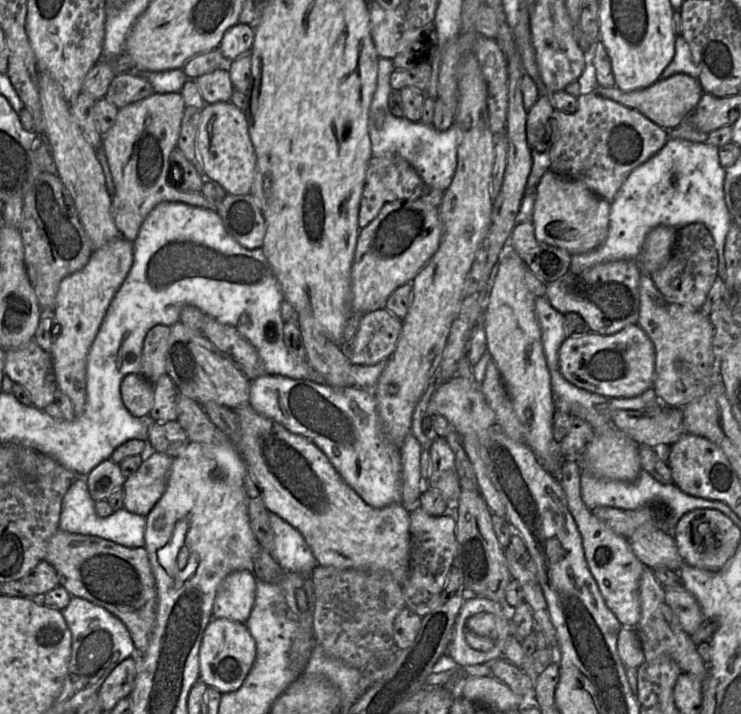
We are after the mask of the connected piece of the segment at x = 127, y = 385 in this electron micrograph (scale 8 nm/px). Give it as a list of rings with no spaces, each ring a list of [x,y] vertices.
[[[128,374],[121,383],[121,397],[127,410],[137,418],[149,415],[154,403],[154,384],[141,374]]]

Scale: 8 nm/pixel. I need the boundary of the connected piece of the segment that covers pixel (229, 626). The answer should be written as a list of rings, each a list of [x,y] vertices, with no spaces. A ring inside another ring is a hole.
[[[212,618],[207,625],[199,650],[199,678],[221,694],[237,690],[247,677],[256,658],[256,643],[244,623]]]

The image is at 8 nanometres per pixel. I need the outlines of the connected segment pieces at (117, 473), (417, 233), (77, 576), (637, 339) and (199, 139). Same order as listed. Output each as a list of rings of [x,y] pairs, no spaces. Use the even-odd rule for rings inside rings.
[[[111,459],[101,462],[86,477],[88,490],[94,501],[106,500],[115,489],[121,488],[125,481],[119,464]]]
[[[397,200],[386,203],[378,215],[359,231],[351,268],[351,311],[365,314],[385,307],[388,296],[399,286],[411,283],[437,251],[443,233],[438,207],[416,200]]]
[[[58,529],[49,542],[45,561],[54,567],[60,585],[71,596],[103,607],[125,624],[136,648],[136,657],[145,653],[156,622],[158,597],[144,547],[129,548],[97,536]]]
[[[637,324],[613,335],[588,333],[567,337],[559,348],[559,368],[563,377],[578,388],[604,397],[633,398],[653,387],[655,347]]]
[[[229,102],[205,104],[196,136],[196,149],[208,180],[220,184],[227,194],[251,193],[256,152],[250,140],[245,111]]]

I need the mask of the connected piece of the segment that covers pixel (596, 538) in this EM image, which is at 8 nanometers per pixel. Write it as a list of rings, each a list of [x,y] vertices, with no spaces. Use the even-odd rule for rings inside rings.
[[[563,461],[560,483],[566,494],[568,509],[582,538],[585,559],[608,608],[622,627],[635,629],[641,615],[639,582],[646,566],[635,556],[628,539],[613,532],[585,506],[581,498],[580,476],[580,463]]]

